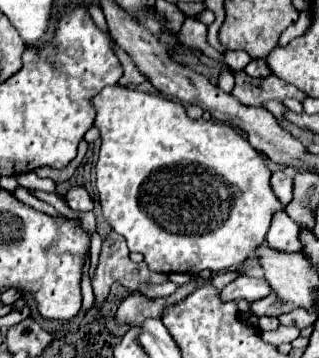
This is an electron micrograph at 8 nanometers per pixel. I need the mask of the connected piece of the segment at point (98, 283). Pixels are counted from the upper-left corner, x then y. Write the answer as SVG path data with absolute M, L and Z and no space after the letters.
M109 232L103 240L103 248L99 254L99 264L93 276L93 292L95 292L95 308L101 310L101 306L107 300L109 288L115 284L123 284L129 291L137 291L141 282L161 284L167 276L155 274L147 268L145 262L133 262L129 260L129 250L123 238L119 234Z

